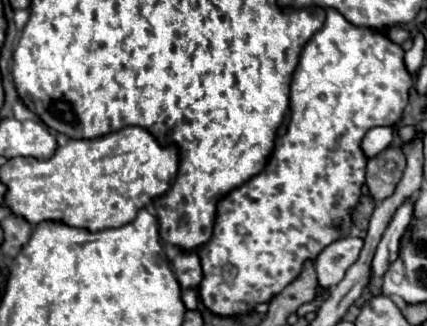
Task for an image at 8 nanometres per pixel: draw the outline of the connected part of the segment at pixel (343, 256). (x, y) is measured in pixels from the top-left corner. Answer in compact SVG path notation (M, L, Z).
M345 237L333 241L321 251L321 255L315 261L315 271L317 271L319 285L323 289L331 289L341 281L341 277L345 277L349 265L357 261L361 253L361 245L363 245L361 237Z

